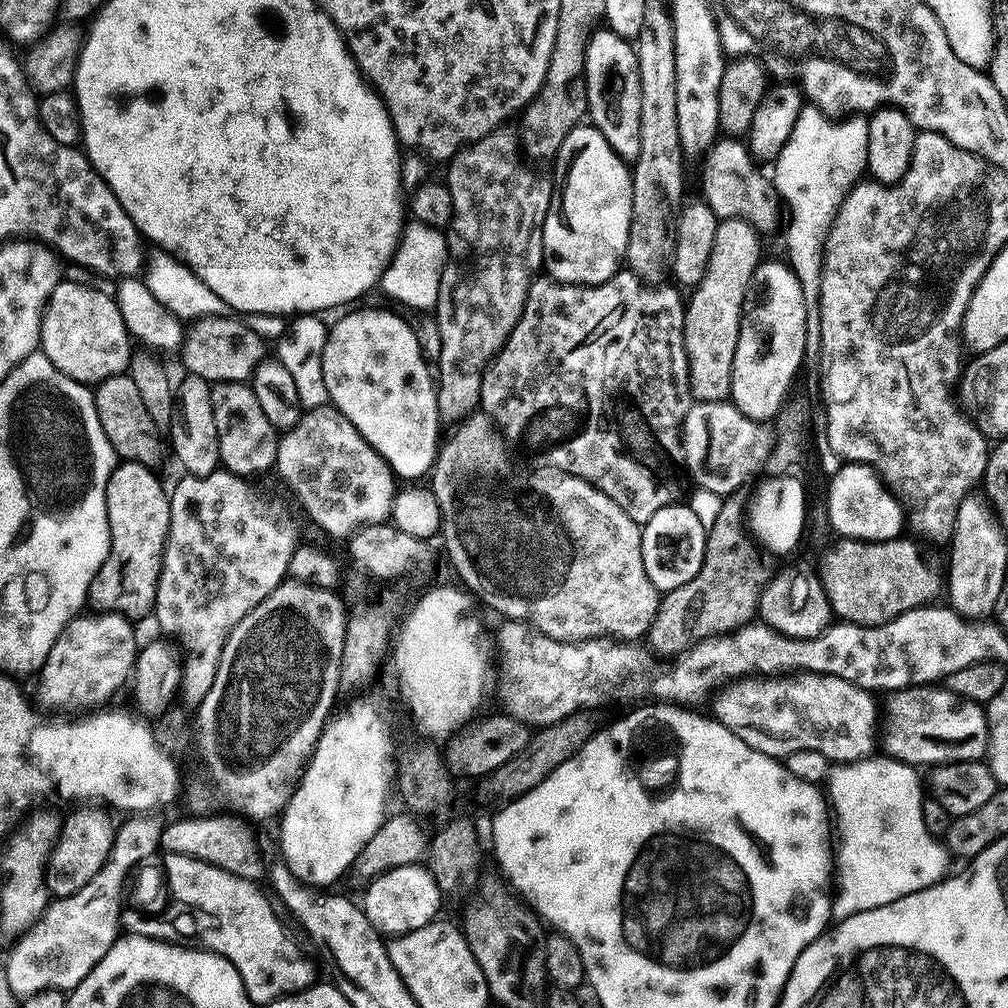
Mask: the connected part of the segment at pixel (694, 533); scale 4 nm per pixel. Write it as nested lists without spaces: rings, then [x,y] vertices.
[[[670,502],[654,518],[643,525],[640,537],[642,538],[642,562],[646,566],[646,574],[650,582],[661,594],[674,590],[683,583],[690,582],[694,574],[702,566],[704,557],[704,537],[706,524],[700,521],[700,516],[692,508],[684,504]]]

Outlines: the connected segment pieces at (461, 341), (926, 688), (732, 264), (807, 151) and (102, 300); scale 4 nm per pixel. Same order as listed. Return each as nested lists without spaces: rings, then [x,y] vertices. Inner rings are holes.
[[[497,130],[488,136],[482,136],[479,140],[464,146],[452,157],[447,165],[448,176],[446,175],[446,183],[450,190],[450,198],[452,199],[452,223],[446,232],[448,242],[448,261],[444,264],[444,269],[440,275],[440,293],[436,299],[436,307],[434,309],[434,319],[436,327],[440,330],[440,358],[438,367],[440,367],[440,376],[438,372],[438,387],[436,390],[436,405],[440,411],[440,419],[445,425],[455,425],[457,422],[463,422],[477,411],[480,404],[480,387],[484,385],[484,378],[489,371],[490,365],[500,352],[500,347],[508,340],[508,335],[514,330],[514,326],[518,322],[518,318],[524,313],[524,303],[528,297],[528,291],[532,285],[536,271],[541,271],[544,263],[544,219],[550,210],[551,202],[554,200],[554,188],[551,188],[544,180],[539,180],[532,172],[527,172],[522,165],[516,164],[520,160],[520,156],[515,150],[518,140],[512,136],[507,136],[504,130]]]
[[[931,683],[899,688],[887,698],[888,705],[884,708],[884,748],[891,759],[913,766],[985,759],[988,750],[988,718],[985,709],[973,700],[965,700],[963,696],[954,695],[948,687],[933,686]]]
[[[733,218],[720,220],[714,234],[714,246],[710,254],[710,262],[700,285],[687,297],[684,314],[684,355],[688,361],[688,379],[686,388],[692,391],[693,401],[718,403],[727,401],[732,390],[732,371],[734,370],[734,350],[738,346],[740,318],[745,307],[744,295],[748,292],[748,284],[753,283],[756,268],[762,262],[760,256],[760,240],[756,232],[747,224],[747,219]]]
[[[801,118],[782,146],[775,191],[790,208],[800,208],[800,212],[808,216],[808,232],[796,232],[791,244],[791,252],[796,252],[796,256],[808,256],[808,252],[812,252],[812,264],[808,264],[804,276],[812,276],[812,268],[816,268],[816,244],[823,248],[826,243],[828,229],[836,215],[837,200],[853,187],[852,176],[867,166],[868,159],[868,128],[860,124],[831,124],[828,120],[816,120],[811,124],[807,118]]]
[[[68,278],[61,279],[60,285],[52,291],[44,312],[44,319],[40,326],[40,348],[45,356],[54,362],[54,366],[70,379],[79,384],[95,386],[111,376],[123,376],[129,371],[130,361],[134,351],[130,343],[128,328],[124,324],[122,314],[118,310],[115,299],[88,284],[75,284]]]

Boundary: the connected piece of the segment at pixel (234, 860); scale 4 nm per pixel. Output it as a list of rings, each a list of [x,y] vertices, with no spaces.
[[[204,817],[202,819],[176,818],[173,824],[165,823],[160,833],[160,848],[168,854],[182,854],[190,858],[205,860],[235,876],[247,877],[256,868],[256,836],[247,828],[243,819],[234,817]]]

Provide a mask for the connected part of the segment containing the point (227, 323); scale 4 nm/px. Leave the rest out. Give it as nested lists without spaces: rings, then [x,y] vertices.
[[[201,316],[193,319],[187,325],[182,336],[182,351],[184,350],[184,364],[187,371],[203,380],[215,382],[217,380],[247,381],[256,369],[260,360],[265,357],[264,344],[261,333],[250,330],[243,319],[232,320],[227,316]]]

